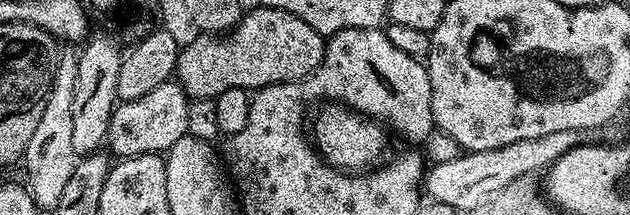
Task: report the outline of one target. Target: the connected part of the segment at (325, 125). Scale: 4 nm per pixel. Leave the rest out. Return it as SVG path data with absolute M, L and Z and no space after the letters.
M328 102L321 108L324 109L317 114L316 121L313 124L311 121L310 136L325 164L342 172L359 174L377 167L385 159L384 151L388 148L389 133L381 121L353 112L340 102Z

